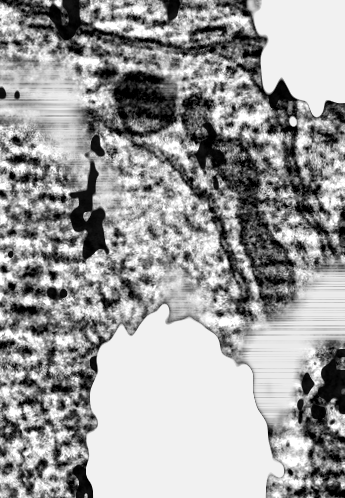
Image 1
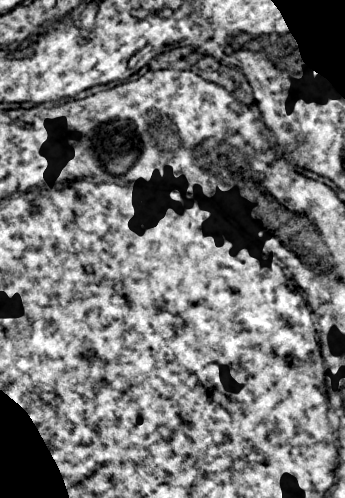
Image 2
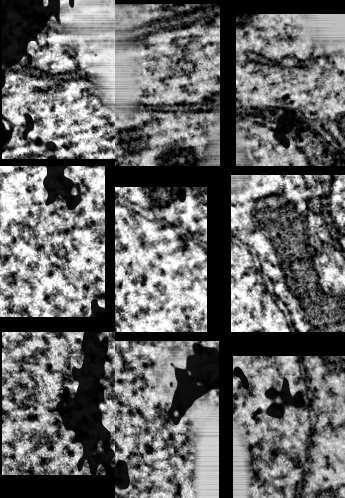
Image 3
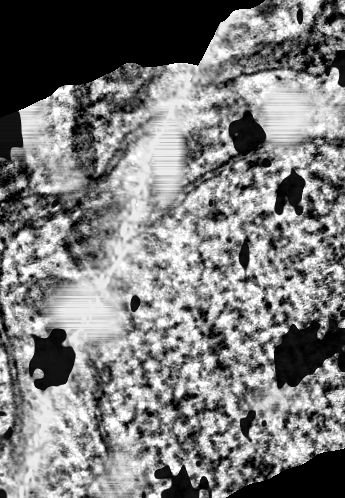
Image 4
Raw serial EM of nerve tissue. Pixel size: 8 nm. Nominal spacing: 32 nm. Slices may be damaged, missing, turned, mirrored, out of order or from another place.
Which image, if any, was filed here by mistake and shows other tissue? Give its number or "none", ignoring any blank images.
none

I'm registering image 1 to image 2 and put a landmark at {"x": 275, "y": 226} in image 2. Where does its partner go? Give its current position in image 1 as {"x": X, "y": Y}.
{"x": 254, "y": 247}

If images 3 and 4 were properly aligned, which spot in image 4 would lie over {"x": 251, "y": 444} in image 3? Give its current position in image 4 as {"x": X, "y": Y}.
{"x": 308, "y": 200}

